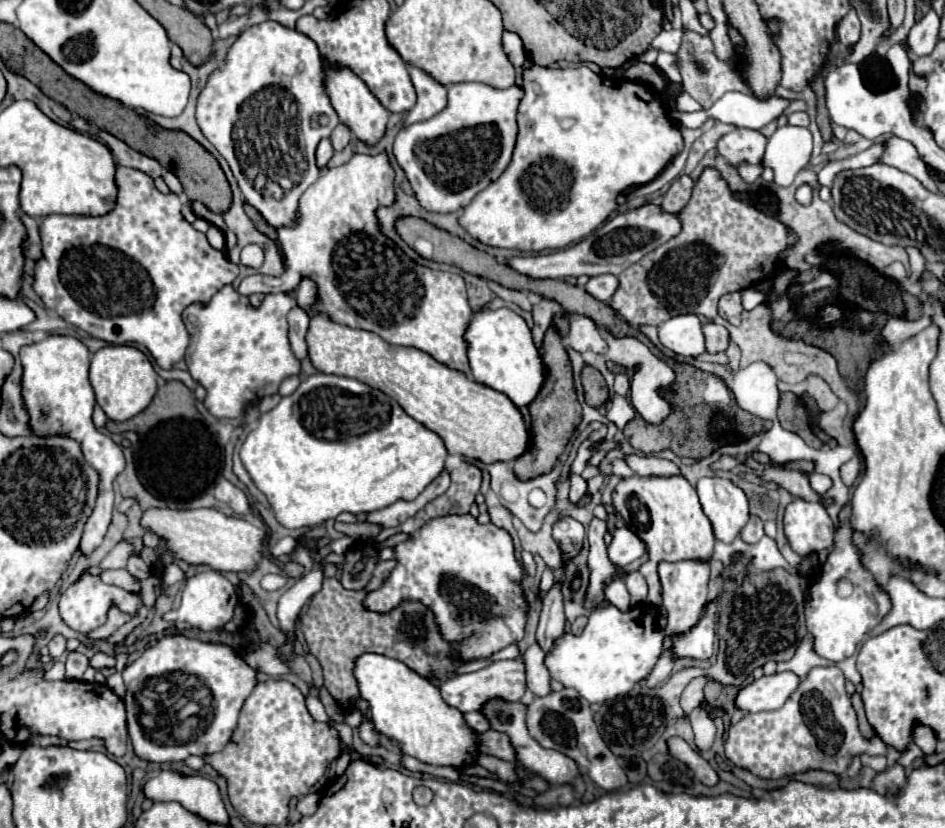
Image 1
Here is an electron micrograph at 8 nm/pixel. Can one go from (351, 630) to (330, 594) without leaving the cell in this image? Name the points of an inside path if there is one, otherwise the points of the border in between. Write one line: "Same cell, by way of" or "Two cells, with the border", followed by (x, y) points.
Same cell, by way of (353, 623), (332, 605)

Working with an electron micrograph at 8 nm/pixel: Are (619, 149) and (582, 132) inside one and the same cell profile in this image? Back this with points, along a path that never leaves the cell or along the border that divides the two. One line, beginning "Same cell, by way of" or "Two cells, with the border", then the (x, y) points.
Same cell, by way of (606, 152)

